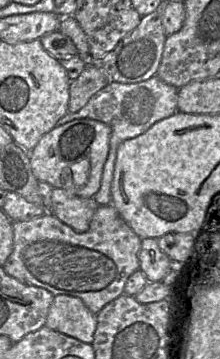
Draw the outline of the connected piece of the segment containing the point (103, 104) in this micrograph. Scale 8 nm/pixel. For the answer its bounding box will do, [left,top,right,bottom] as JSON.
[57,75,178,205]

